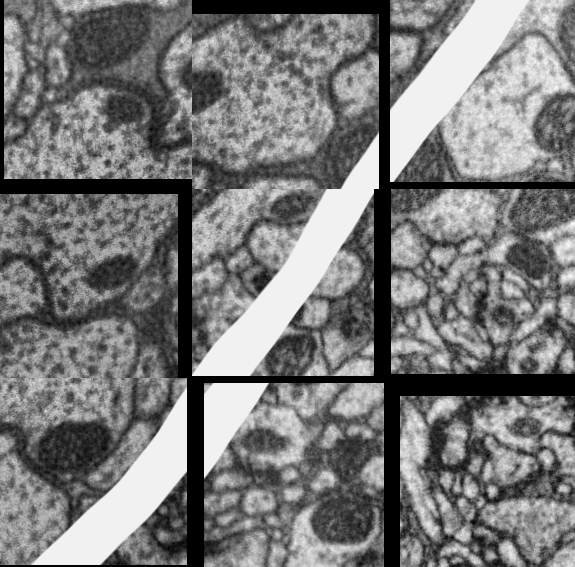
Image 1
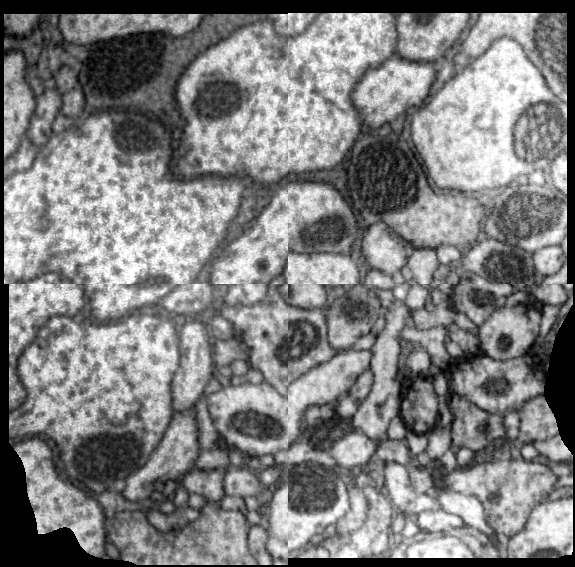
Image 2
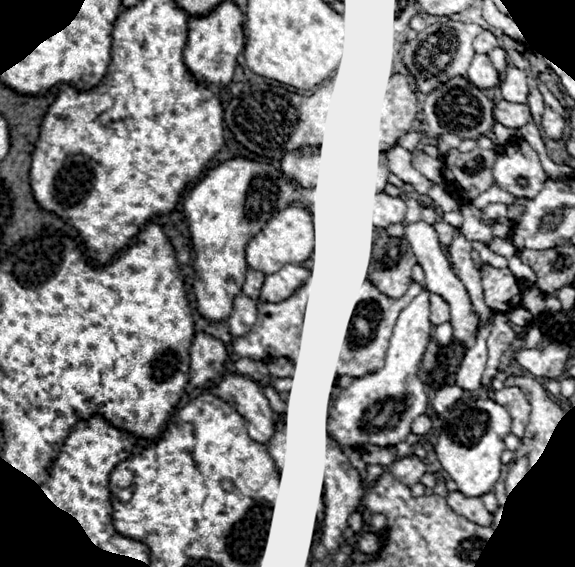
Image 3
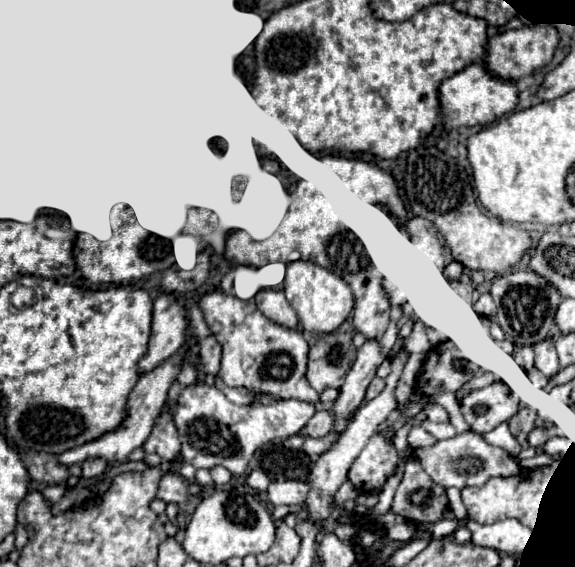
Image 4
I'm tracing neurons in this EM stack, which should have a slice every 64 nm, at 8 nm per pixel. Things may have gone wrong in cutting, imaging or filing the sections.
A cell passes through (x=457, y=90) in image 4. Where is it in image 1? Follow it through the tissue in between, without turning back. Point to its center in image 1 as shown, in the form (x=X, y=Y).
(x=359, y=86)

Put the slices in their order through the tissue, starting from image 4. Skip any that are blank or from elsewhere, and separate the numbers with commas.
4, 3, 2, 1

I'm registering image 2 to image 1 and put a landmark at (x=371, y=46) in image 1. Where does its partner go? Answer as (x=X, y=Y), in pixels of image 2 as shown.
(x=389, y=61)

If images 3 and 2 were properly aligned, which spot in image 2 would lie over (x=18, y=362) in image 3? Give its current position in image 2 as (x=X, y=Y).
(x=55, y=187)

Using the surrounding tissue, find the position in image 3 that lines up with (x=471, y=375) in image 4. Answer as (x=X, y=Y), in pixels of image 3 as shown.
(x=485, y=164)

